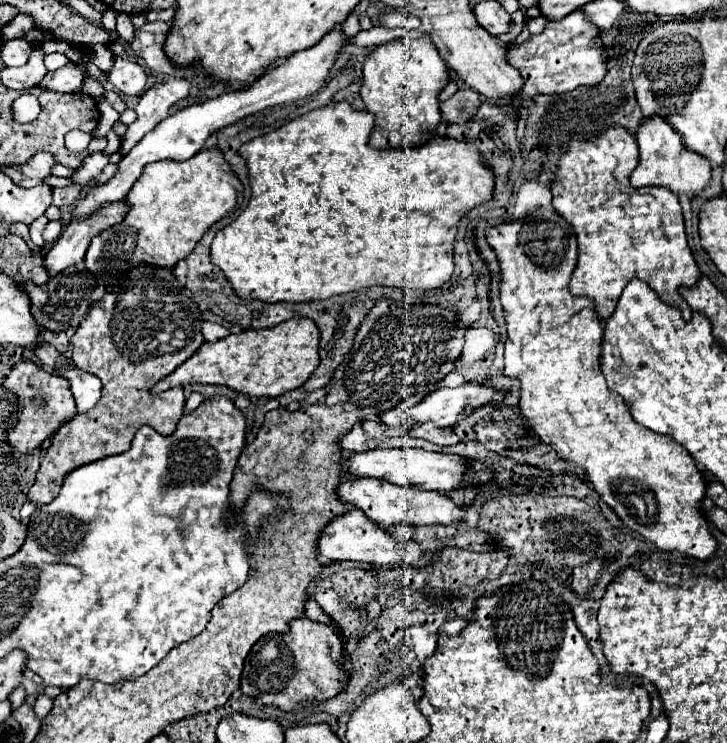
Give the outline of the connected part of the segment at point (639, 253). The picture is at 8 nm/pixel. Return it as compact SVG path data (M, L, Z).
M619 124L605 128L599 136L591 140L569 140L563 156L557 160L557 172L551 184L553 192L553 206L557 212L573 226L579 244L579 260L577 268L571 276L569 290L575 296L587 296L595 302L595 310L599 312L601 320L607 320L617 300L631 278L645 280L669 306L675 306L683 312L685 320L691 320L691 308L679 294L669 294L679 288L689 288L699 278L699 268L693 260L693 254L687 246L683 212L675 192L667 192L667 188L631 188L629 174L639 162L637 140Z

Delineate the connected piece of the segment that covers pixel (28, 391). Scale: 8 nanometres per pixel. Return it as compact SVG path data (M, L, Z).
M29 360L17 362L13 366L11 374L3 382L3 388L7 394L15 396L15 404L19 408L19 422L15 422L15 426L7 432L7 438L9 444L23 454L31 454L35 448L41 448L41 444L51 438L61 424L69 422L75 416L75 400L71 396L67 380L57 374L45 372Z

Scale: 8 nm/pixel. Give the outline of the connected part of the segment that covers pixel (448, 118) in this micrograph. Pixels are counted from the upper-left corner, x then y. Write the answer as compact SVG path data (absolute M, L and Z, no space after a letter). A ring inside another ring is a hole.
M457 90L457 94L441 102L441 118L447 124L465 124L477 114L479 106L481 106L481 100L477 92Z

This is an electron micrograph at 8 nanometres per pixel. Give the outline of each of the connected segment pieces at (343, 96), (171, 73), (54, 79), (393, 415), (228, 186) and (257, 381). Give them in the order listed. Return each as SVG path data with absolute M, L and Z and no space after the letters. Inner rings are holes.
M353 82L351 86L339 90L339 92L333 96L333 102L349 102L353 108L363 110L365 104L363 104L363 100L359 100L359 88L361 88L361 82Z
M145 22L141 28L135 30L135 36L129 42L129 46L157 74L165 74L169 78L193 80L197 74L201 74L201 70L197 66L177 68L169 62L167 54L163 52L163 42L167 38L167 32L169 32L167 22Z
M67 62L63 68L59 68L57 72L49 72L43 80L41 80L41 88L45 90L61 90L61 92L79 92L81 84L87 76L87 68L75 62Z
M465 382L457 388L441 388L441 390L435 390L431 394L427 394L419 404L415 406L403 406L403 402L399 402L397 406L389 408L387 412L381 412L379 414L379 420L385 424L385 426L415 426L415 424L423 424L423 422L433 422L435 426L439 428L447 428L447 426L453 426L455 422L471 416L477 408L481 408L483 404L487 402L501 402L505 396L505 392L499 392L491 386L483 386L483 384L475 384L475 382Z
M205 150L199 152L197 158L189 158L187 162L155 162L147 164L137 184L131 188L131 192L125 196L125 202L129 204L129 212L125 214L123 222L117 226L111 226L103 230L99 236L95 236L89 244L89 250L85 254L85 268L93 276L117 276L125 274L131 268L139 264L151 264L155 268L175 268L175 264L191 254L195 244L205 236L205 232L225 218L229 212L235 210L235 206L243 198L243 186L237 180L237 176L231 172L229 164L223 160L223 154L217 150Z
M291 318L287 322L281 322L279 326L273 328L263 328L263 330L243 330L241 334L229 334L223 340L217 342L205 342L191 360L183 362L175 372L159 380L153 388L151 394L159 394L165 390L171 390L175 386L185 386L185 384L215 384L215 386L227 386L243 396L261 396L261 398L277 398L289 390L301 388L311 372L319 364L319 328L315 326L313 320L309 318Z

